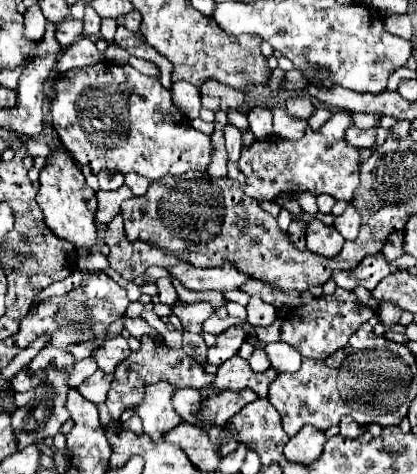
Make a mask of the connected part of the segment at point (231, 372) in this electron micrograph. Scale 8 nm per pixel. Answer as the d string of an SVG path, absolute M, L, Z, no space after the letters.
M233 355L231 359L227 359L219 367L211 387L217 389L217 391L243 391L243 389L251 389L259 397L267 397L269 383L275 377L277 377L275 371L265 371L265 373L251 371L251 367L249 367L249 363L245 359L241 359L239 355Z

